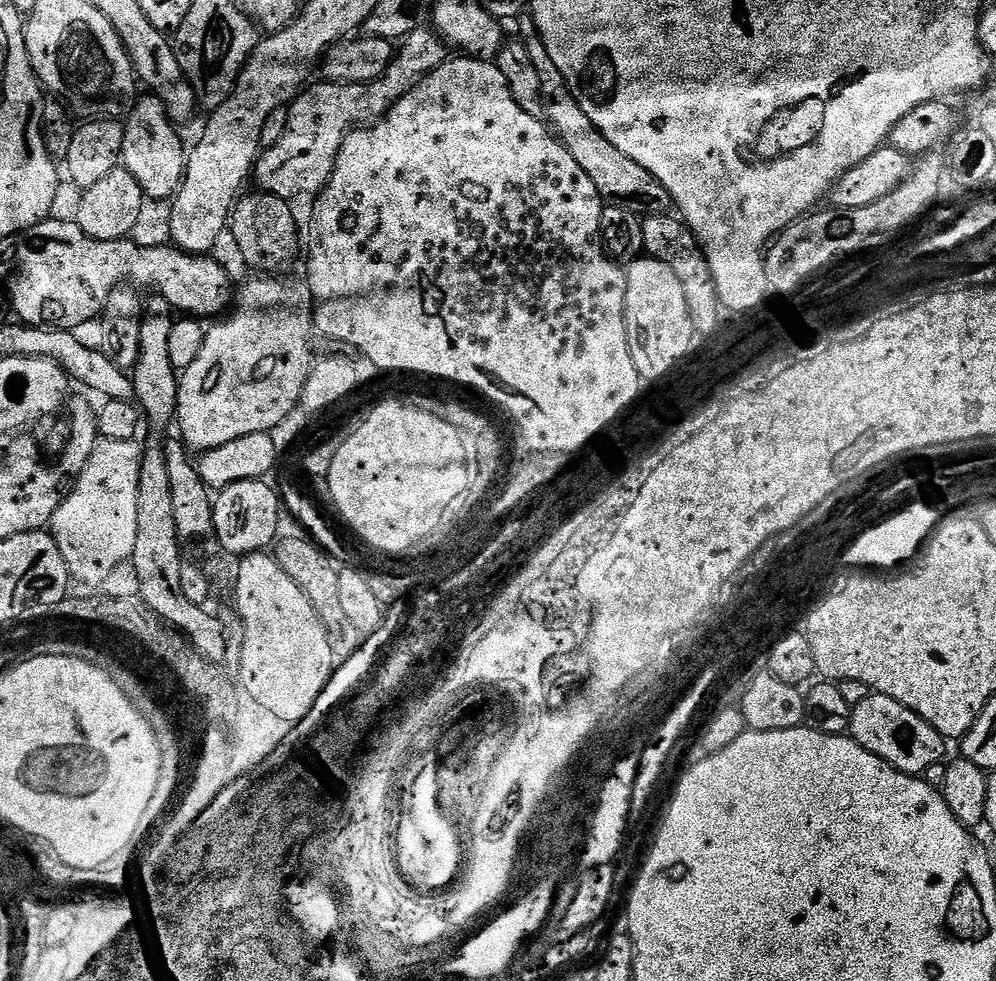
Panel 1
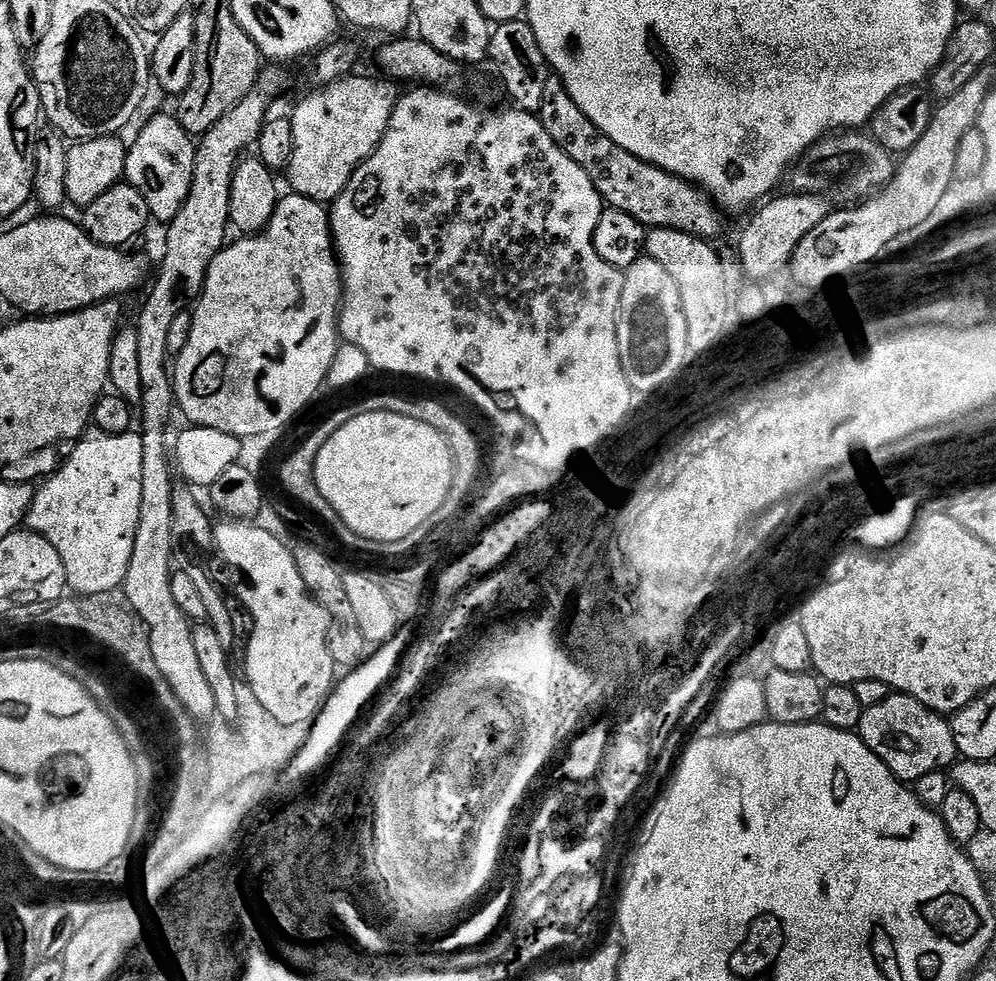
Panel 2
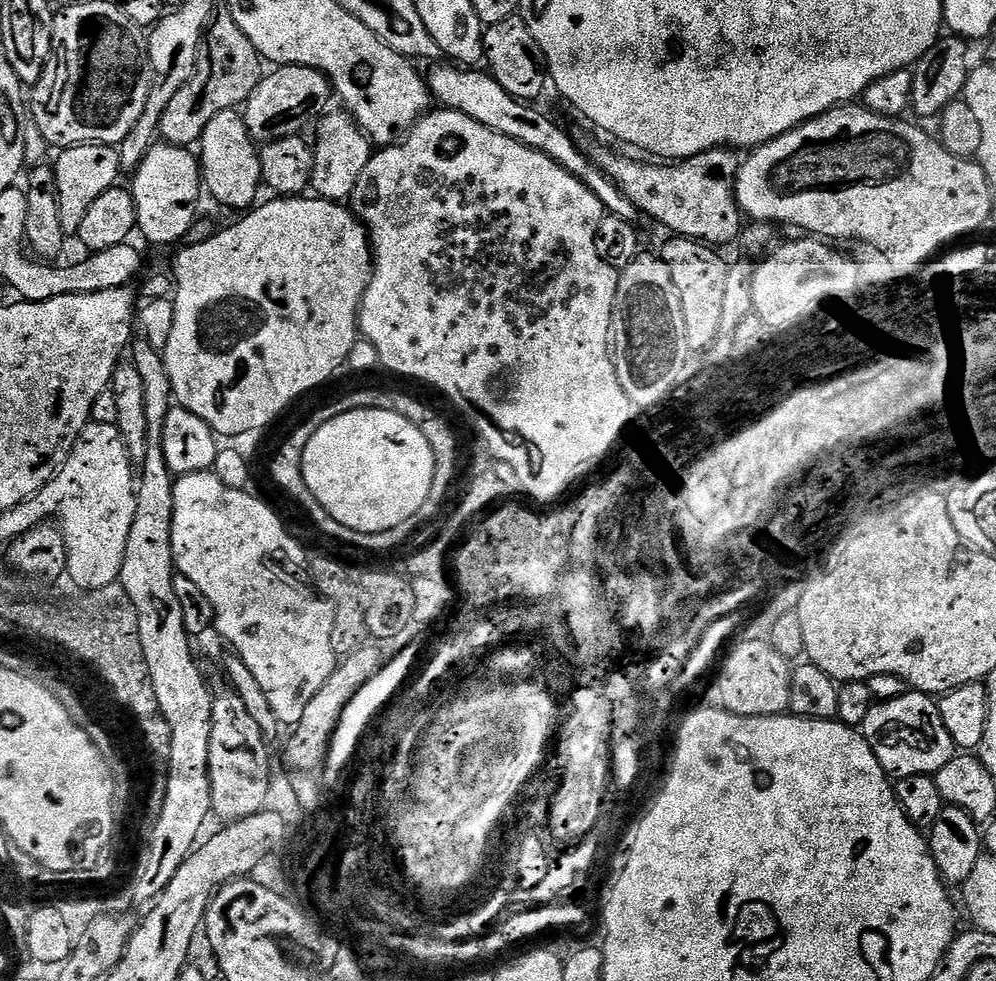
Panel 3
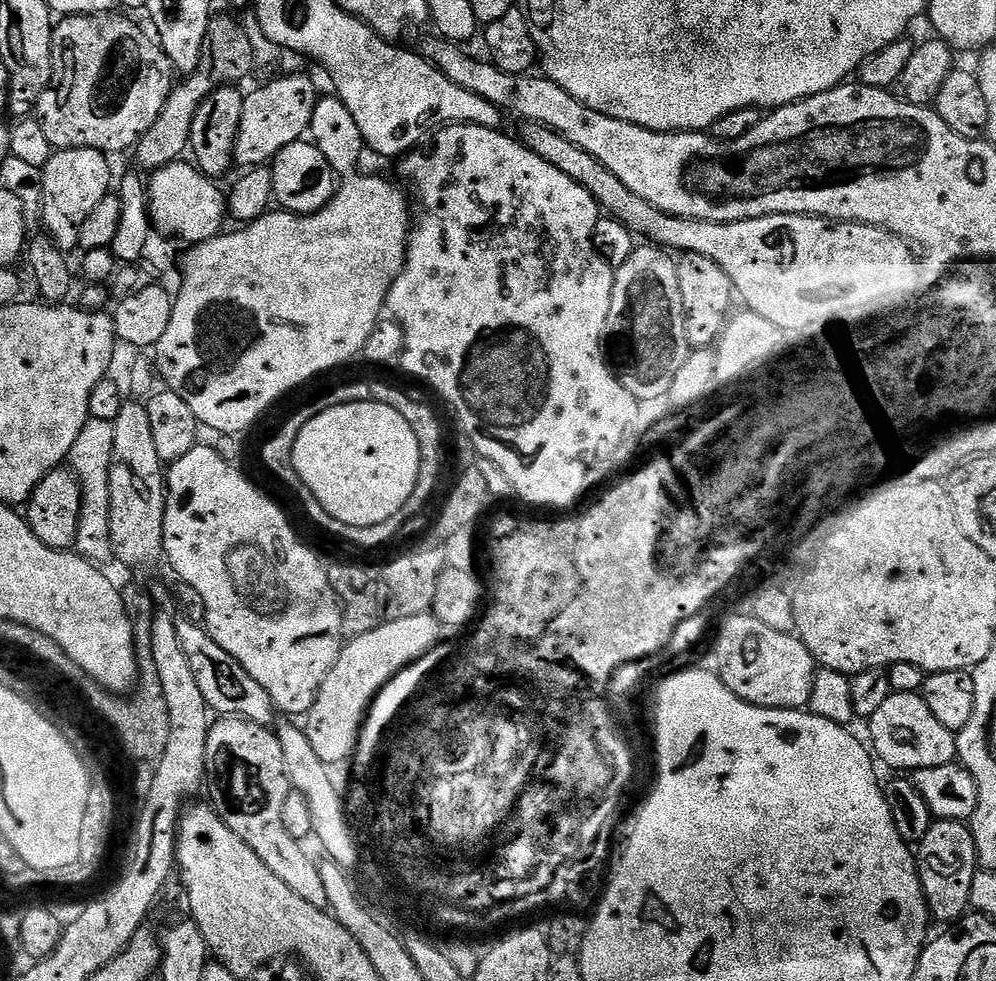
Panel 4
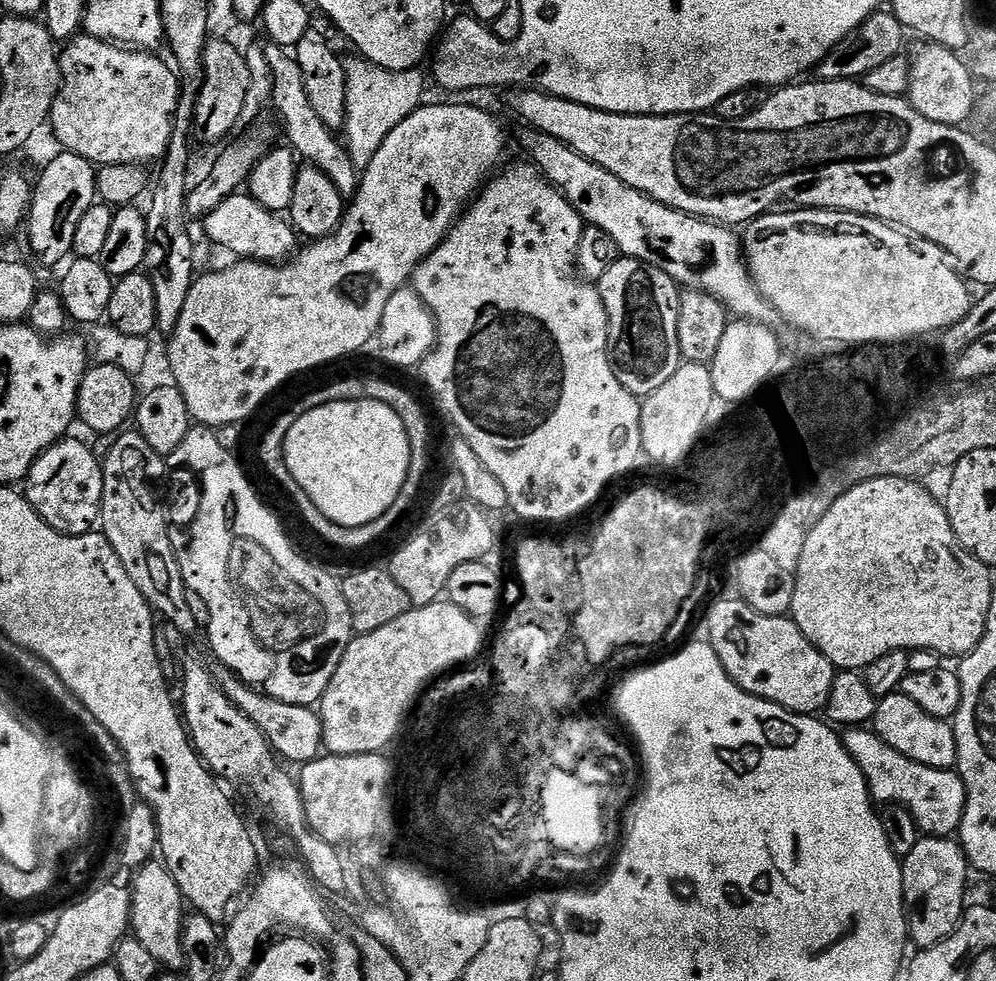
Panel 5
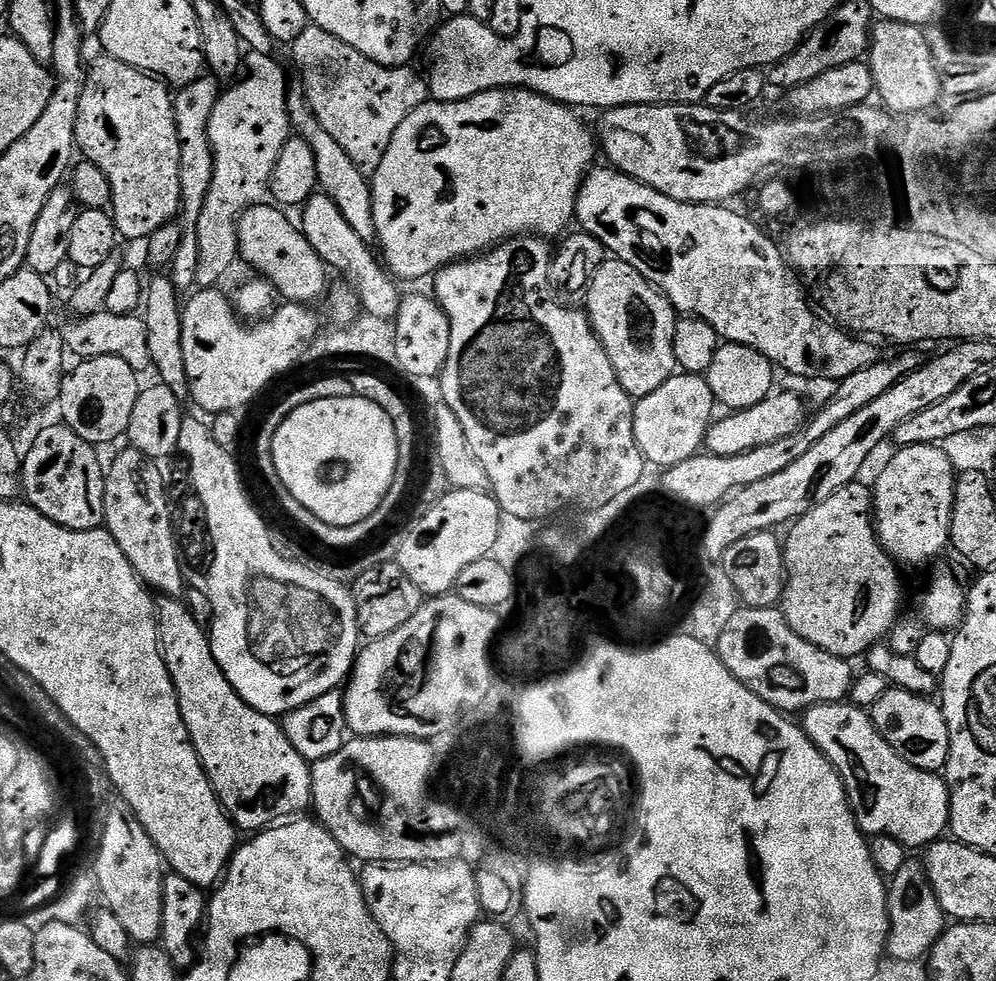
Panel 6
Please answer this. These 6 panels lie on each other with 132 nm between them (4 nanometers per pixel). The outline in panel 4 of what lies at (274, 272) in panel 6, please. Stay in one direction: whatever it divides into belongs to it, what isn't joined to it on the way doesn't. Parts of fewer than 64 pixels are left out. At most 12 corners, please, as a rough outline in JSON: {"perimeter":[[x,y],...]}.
{"perimeter":[[195,163],[147,181],[157,233],[195,246],[221,235],[226,196]]}

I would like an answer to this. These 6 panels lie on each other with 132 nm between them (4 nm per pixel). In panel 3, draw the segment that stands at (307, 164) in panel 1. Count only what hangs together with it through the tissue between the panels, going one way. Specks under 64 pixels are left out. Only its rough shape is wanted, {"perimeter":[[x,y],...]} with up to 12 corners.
{"perimeter":[[345,111],[314,139],[311,189],[347,201],[374,154]]}

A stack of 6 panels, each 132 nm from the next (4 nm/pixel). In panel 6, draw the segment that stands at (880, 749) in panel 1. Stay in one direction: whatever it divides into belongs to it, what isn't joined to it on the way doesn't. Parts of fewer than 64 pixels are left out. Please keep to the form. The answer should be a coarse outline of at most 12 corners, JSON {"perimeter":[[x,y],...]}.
{"perimeter":[[890,686],[870,715],[910,766],[934,773],[950,734],[935,699]]}

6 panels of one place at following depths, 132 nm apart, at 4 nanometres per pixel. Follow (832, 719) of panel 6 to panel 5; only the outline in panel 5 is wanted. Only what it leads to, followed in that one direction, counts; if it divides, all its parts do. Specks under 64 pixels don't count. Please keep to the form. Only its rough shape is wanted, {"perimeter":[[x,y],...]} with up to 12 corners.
{"perimeter":[[864,726],[845,751],[877,805],[904,808],[924,836],[959,833],[966,790]]}

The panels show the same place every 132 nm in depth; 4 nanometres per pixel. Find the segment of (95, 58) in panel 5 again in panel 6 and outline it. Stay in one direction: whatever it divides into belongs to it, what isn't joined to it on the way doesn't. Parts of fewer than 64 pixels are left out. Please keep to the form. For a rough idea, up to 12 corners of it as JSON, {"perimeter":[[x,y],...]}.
{"perimeter":[[87,69],[76,147],[106,174],[117,233],[181,212],[165,81]]}

